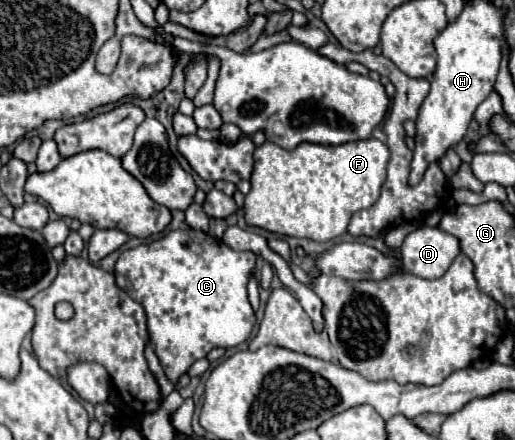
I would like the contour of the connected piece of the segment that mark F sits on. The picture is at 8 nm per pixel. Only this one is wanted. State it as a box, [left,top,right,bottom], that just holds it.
[245,138,389,242]

